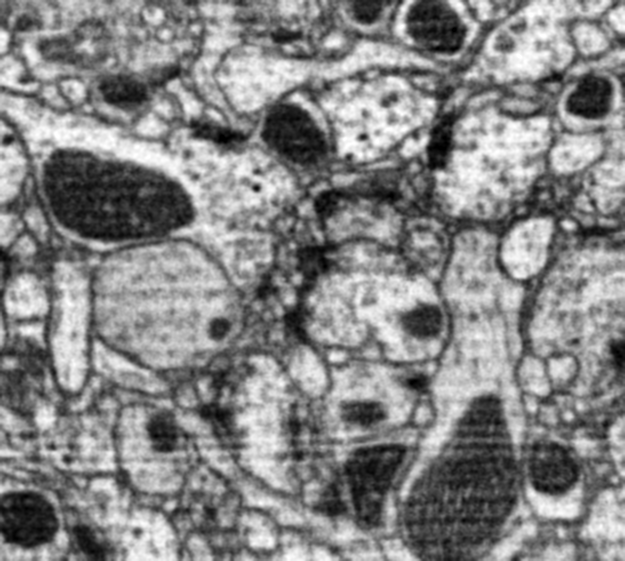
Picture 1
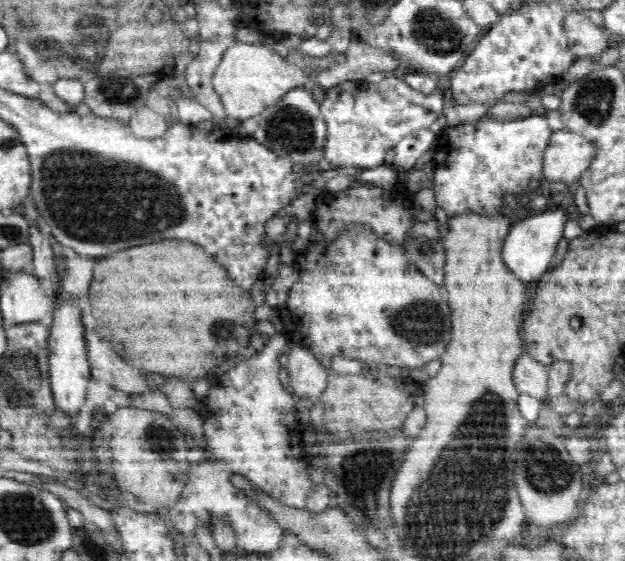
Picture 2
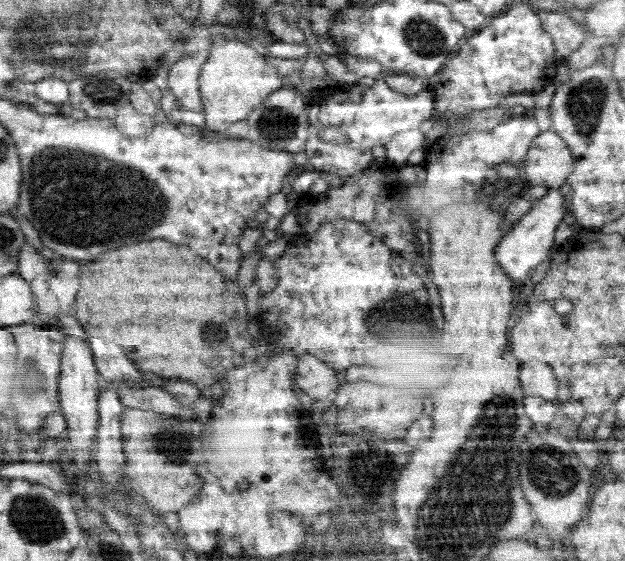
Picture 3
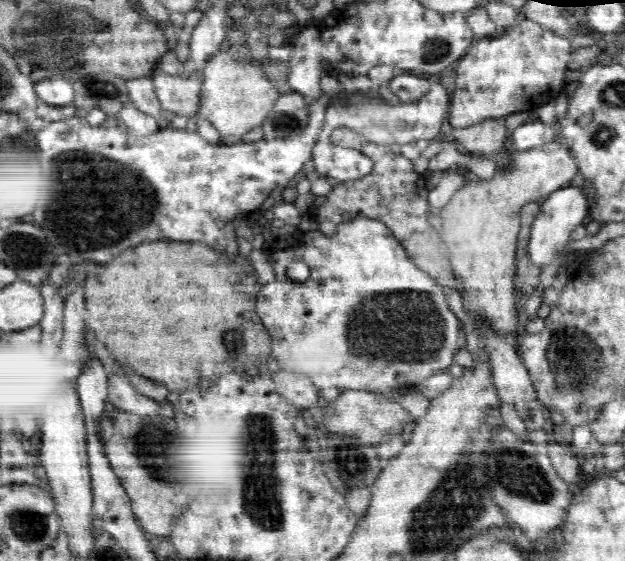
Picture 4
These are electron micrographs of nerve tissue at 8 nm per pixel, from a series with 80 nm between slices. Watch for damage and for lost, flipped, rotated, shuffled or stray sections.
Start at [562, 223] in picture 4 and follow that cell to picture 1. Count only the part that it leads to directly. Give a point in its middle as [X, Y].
[525, 252]

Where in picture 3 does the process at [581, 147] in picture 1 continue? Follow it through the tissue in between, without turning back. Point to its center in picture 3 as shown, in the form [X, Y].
[549, 164]

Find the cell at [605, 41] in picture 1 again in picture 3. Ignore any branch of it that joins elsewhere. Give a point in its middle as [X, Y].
[567, 36]

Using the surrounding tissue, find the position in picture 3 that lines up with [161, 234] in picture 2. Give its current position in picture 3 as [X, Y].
[149, 234]

